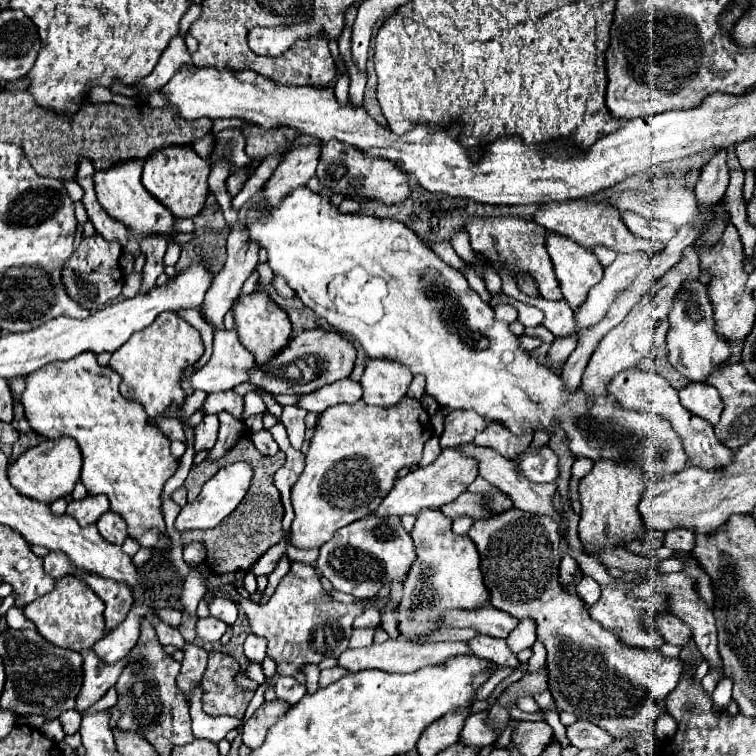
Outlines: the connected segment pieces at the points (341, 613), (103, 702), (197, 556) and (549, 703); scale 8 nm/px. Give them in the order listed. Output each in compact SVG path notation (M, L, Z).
M291 562L291 570L283 576L283 580L279 582L277 590L273 592L273 596L265 602L265 604L257 604L253 600L242 600L242 597L236 592L233 584L223 585L215 588L212 593L217 591L226 591L230 596L236 599L245 610L249 626L253 630L253 634L267 638L267 656L271 656L277 662L277 672L283 676L295 676L301 664L319 664L319 660L333 656L337 658L339 654L343 654L349 648L349 638L351 638L351 630L353 630L353 620L355 616L359 616L363 612L363 608L359 608L359 604L341 604L335 602L321 586L315 568L303 562Z
M111 687L107 693L99 700L96 702L87 712L83 714L83 716L87 714L94 714L95 712L99 712L101 710L106 710L114 706L117 702L117 692L115 690L115 687Z
M191 542L183 548L183 558L189 566L199 566L205 560L205 546L199 542Z
M545 690L545 692L536 694L533 698L542 710L551 710L559 714L560 710L556 707L553 698L550 696L552 696L550 691Z

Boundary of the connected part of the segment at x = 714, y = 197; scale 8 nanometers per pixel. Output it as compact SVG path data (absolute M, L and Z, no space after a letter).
M719 148L713 158L703 166L703 180L699 180L697 188L693 190L703 204L717 204L729 184L729 168L727 168L727 152Z

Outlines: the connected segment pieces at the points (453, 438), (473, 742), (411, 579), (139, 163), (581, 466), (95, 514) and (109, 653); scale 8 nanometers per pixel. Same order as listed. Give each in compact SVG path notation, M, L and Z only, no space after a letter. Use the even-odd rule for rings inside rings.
M451 410L445 418L445 430L441 434L441 446L453 448L465 442L473 442L473 438L489 424L475 410Z
M487 712L469 716L463 730L461 730L459 742L465 746L475 746L475 748L489 746L495 740L495 734L491 734L489 726L485 724L485 718L487 718Z
M425 508L419 512L411 538L415 542L417 560L403 582L403 598L397 608L399 632L407 640L417 634L433 632L437 628L435 620L439 620L439 616L449 608L479 608L489 600L479 568L479 552L473 540L467 536L455 536L451 520L447 520L441 510Z
M139 158L123 160L119 164L113 164L111 168L95 170L93 180L95 180L97 200L115 220L129 226L137 240L141 240L143 236L151 236L151 234L169 236L175 232L173 216L159 200L155 200L155 196L151 196L145 190L145 186L141 184L141 172L143 172L143 160L139 160Z
M575 458L575 462L573 462L573 470L571 470L571 474L573 474L573 478L583 478L585 474L587 474L587 470L591 470L591 460L587 460L587 458Z
M103 494L85 496L83 500L71 500L67 504L67 514L71 514L81 526L95 524L103 512L109 510L109 500Z
M133 606L127 620L115 628L113 632L109 632L107 636L103 636L99 640L99 644L93 646L93 652L97 654L97 658L105 664L113 664L117 660L121 660L137 642L139 638L139 618L143 614L147 614L147 606Z

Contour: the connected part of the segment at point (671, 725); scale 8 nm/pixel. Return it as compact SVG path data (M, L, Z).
M661 714L655 720L655 736L659 740L671 740L671 734L675 734L675 720L671 720L667 714Z

